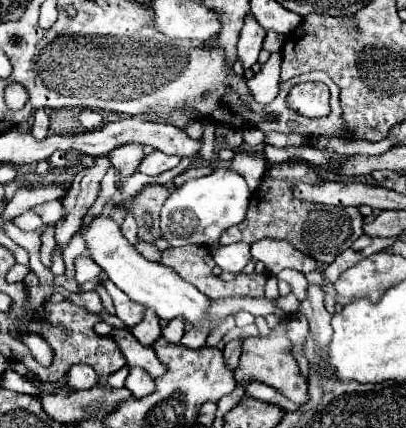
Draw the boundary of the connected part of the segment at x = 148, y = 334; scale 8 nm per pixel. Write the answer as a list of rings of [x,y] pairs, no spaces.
[[[147,310],[141,324],[137,324],[133,328],[135,338],[143,344],[143,346],[151,346],[159,336],[161,336],[161,326],[159,326],[159,316],[155,314],[155,310]]]

